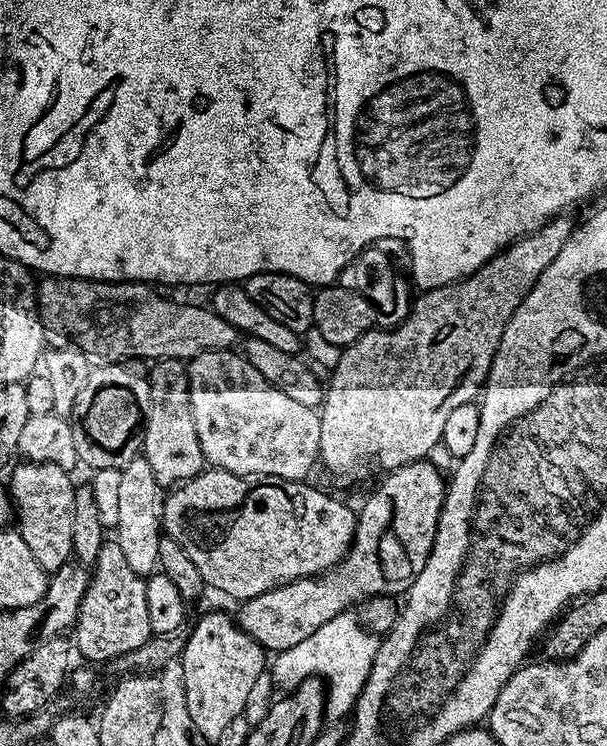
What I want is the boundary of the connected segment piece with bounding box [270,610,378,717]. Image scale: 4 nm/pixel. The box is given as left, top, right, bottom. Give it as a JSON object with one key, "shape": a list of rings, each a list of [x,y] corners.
{"shape":[[[347,610],[331,618],[314,631],[310,638],[279,653],[275,657],[276,661],[270,664],[270,672],[276,676],[323,678],[326,681],[326,712],[329,717],[347,717],[355,709],[356,700],[376,661],[377,637],[365,627],[359,615],[356,617],[352,614]]]}

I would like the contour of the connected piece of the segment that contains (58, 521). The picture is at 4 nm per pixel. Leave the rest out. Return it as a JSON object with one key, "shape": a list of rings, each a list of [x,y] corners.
{"shape":[[[20,462],[20,465],[16,469],[14,468],[11,469],[13,472],[10,500],[14,505],[14,516],[20,519],[18,534],[22,538],[22,542],[26,542],[26,546],[30,546],[30,554],[34,554],[34,558],[43,566],[44,571],[53,574],[74,556],[72,549],[72,539],[74,538],[72,507],[76,497],[76,488],[74,483],[72,484],[71,478],[68,477],[71,475],[62,466]]]}

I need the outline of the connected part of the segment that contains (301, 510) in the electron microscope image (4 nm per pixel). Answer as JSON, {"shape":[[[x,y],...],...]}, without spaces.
{"shape":[[[215,466],[209,467],[203,472],[198,472],[194,476],[187,477],[183,482],[177,483],[175,487],[167,493],[162,509],[162,528],[171,539],[180,541],[180,545],[194,558],[194,566],[202,574],[205,585],[209,589],[217,588],[220,592],[225,592],[228,596],[233,596],[237,602],[245,602],[256,595],[266,594],[281,584],[294,583],[304,577],[317,576],[322,572],[330,571],[332,567],[343,560],[344,556],[351,550],[352,540],[355,538],[357,513],[348,509],[340,500],[335,500],[332,496],[327,496],[324,492],[319,492],[316,488],[311,488],[304,480],[283,480],[277,476],[249,476],[241,478],[232,472],[225,472],[223,468]]]}

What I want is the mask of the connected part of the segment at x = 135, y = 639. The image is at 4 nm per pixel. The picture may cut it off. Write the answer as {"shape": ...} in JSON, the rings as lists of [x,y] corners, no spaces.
{"shape":[[[114,542],[103,543],[74,625],[74,639],[81,657],[85,661],[126,658],[153,635],[150,606],[146,606],[145,577],[139,576],[130,562],[126,562],[122,546]]]}

